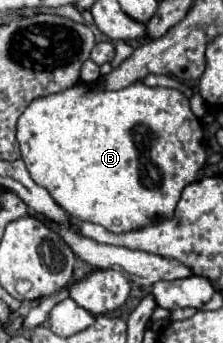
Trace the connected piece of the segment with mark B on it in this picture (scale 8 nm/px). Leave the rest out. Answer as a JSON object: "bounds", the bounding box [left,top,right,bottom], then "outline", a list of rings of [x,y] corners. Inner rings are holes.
{"bounds":[17,82,207,234],"outline":[[[135,82],[123,90],[115,90],[115,92],[105,92],[105,90],[87,90],[85,84],[77,84],[75,88],[69,88],[65,92],[59,92],[59,94],[53,94],[53,96],[43,96],[43,98],[37,98],[33,100],[27,110],[21,114],[19,122],[17,122],[17,142],[21,146],[21,158],[31,174],[31,178],[43,186],[51,198],[69,214],[69,216],[75,216],[79,220],[87,220],[87,222],[95,222],[95,224],[101,224],[105,230],[109,232],[115,232],[115,234],[123,234],[123,232],[131,232],[131,230],[139,230],[139,228],[147,228],[151,224],[155,224],[157,218],[173,218],[175,216],[175,208],[177,208],[177,202],[181,200],[181,192],[185,186],[189,186],[199,168],[205,164],[207,160],[207,144],[203,142],[205,140],[205,128],[203,124],[199,122],[199,118],[195,118],[195,114],[191,112],[191,106],[189,106],[189,100],[179,92],[179,90],[173,90],[173,88],[149,88],[145,86],[143,82]],[[185,128],[185,144],[181,142],[179,138],[179,130]]]}

